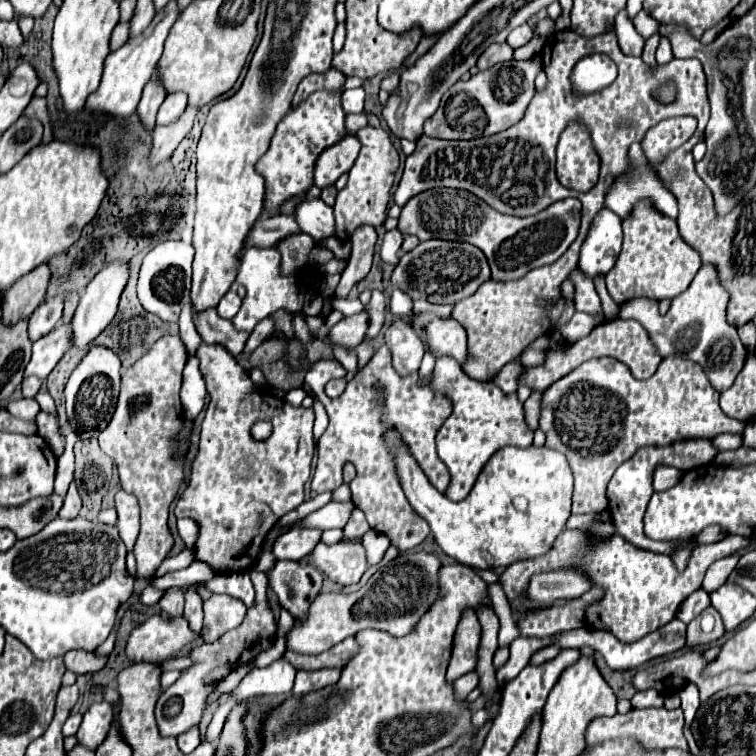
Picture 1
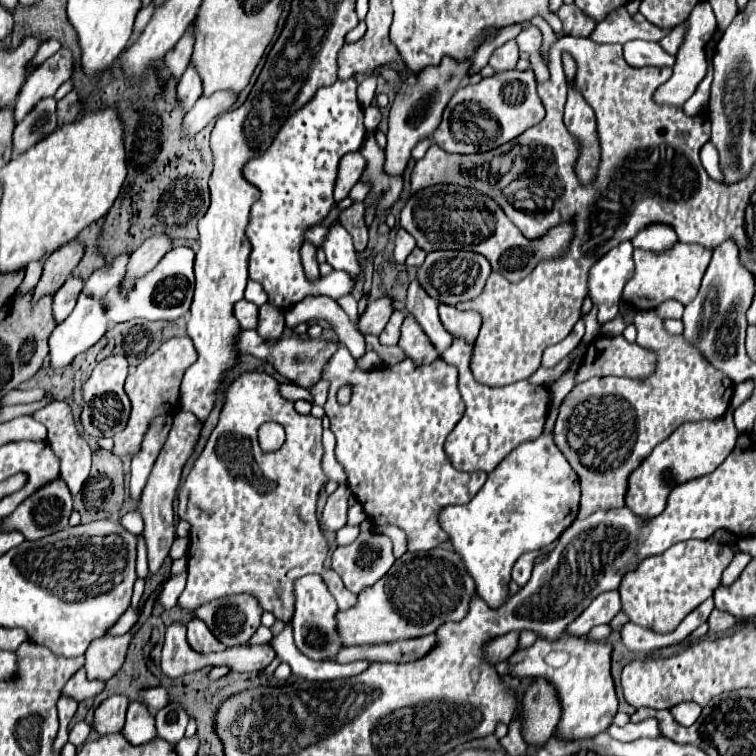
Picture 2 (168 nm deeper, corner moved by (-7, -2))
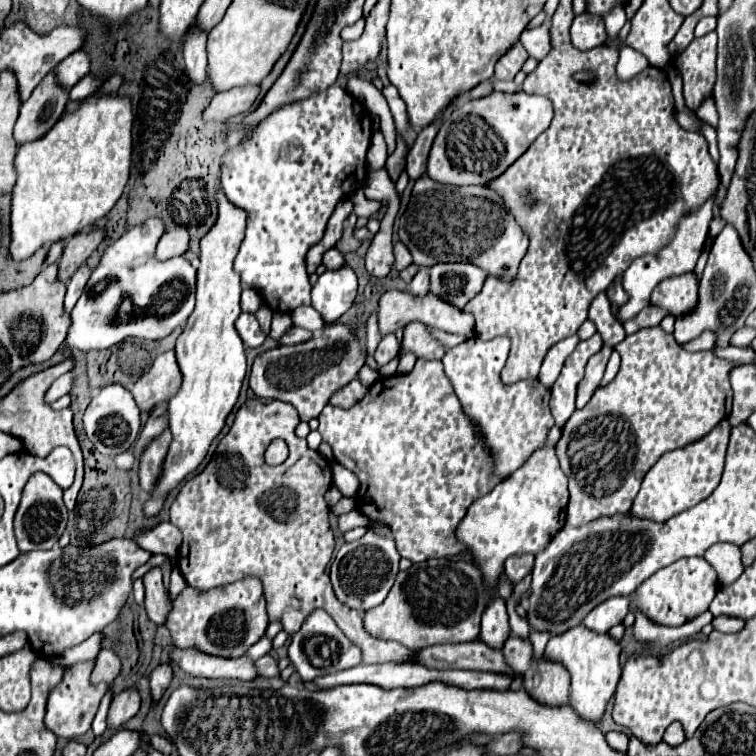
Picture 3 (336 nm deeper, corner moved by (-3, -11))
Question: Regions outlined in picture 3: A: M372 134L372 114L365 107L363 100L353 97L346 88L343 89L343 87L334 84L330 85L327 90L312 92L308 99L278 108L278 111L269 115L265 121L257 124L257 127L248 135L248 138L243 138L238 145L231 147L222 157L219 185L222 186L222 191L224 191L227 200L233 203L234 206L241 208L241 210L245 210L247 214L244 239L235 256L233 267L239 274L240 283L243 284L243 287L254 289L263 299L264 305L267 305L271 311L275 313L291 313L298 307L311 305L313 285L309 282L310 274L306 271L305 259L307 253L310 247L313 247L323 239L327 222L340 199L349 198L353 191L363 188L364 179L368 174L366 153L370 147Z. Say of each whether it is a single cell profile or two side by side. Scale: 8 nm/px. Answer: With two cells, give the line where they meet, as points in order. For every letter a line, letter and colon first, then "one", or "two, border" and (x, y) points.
A: one

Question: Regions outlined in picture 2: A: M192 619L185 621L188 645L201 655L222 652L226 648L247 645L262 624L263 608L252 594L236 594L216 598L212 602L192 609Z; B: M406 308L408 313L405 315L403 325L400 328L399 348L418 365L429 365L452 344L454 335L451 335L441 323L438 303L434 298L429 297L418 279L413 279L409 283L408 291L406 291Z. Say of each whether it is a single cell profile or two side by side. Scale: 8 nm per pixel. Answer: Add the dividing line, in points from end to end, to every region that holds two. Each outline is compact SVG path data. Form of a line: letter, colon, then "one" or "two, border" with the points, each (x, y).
A: two, border (192, 618), (197, 617), (200, 619), (227, 647)
B: two, border (408, 313), (420, 325), (439, 355)

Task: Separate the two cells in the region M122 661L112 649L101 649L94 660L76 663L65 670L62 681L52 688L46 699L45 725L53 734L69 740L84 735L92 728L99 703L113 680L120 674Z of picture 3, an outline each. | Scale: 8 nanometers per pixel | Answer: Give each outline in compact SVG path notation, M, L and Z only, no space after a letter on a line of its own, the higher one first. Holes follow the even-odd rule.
M101 649L94 659L94 667L91 672L91 683L113 683L120 674L122 661L112 649Z
M94 660L76 663L65 670L62 681L52 688L49 698L46 699L45 725L53 734L69 740L84 735L88 729L92 728L93 718L99 710L99 703L110 687L107 683L91 683L90 676L94 667Z

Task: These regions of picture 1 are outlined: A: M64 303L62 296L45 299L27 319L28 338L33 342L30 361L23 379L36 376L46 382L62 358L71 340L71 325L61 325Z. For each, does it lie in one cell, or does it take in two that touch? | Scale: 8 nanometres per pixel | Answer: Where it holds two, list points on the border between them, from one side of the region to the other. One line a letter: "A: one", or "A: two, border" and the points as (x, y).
A: two, border (59, 324), (46, 333), (33, 343)

